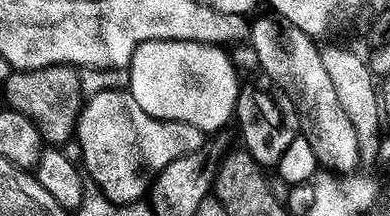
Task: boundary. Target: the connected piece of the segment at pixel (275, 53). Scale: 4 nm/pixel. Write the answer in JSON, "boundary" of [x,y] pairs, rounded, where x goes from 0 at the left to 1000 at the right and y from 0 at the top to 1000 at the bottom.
{"boundary":[[[664,88],[649,106],[638,194],[659,227],[672,343],[718,384],[705,394],[733,426],[767,509],[774,620],[787,630],[792,671],[803,671],[818,759],[859,801],[908,796],[900,787],[926,755],[915,597],[905,597],[905,560],[895,560],[895,523],[885,523],[874,449],[864,449],[864,412],[854,412],[854,375],[844,375],[833,282],[823,282],[823,231],[808,218],[795,181],[800,167],[769,125],[723,120],[713,125],[690,88]]]}

